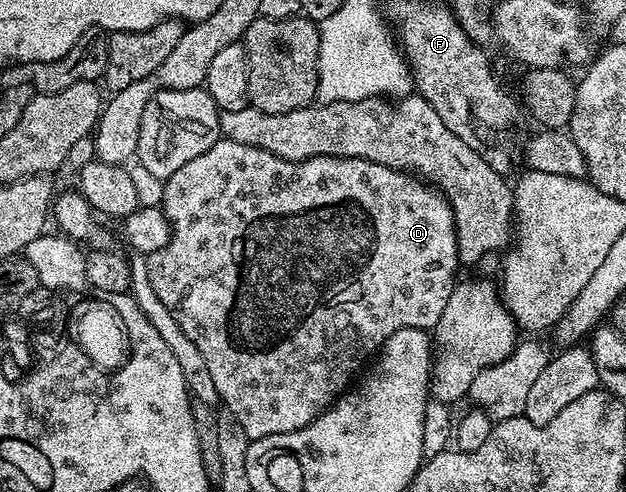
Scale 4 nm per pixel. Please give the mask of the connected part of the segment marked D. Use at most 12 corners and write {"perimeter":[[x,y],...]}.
{"perimeter":[[219,138],[148,282],[251,441],[460,269],[446,197]]}

